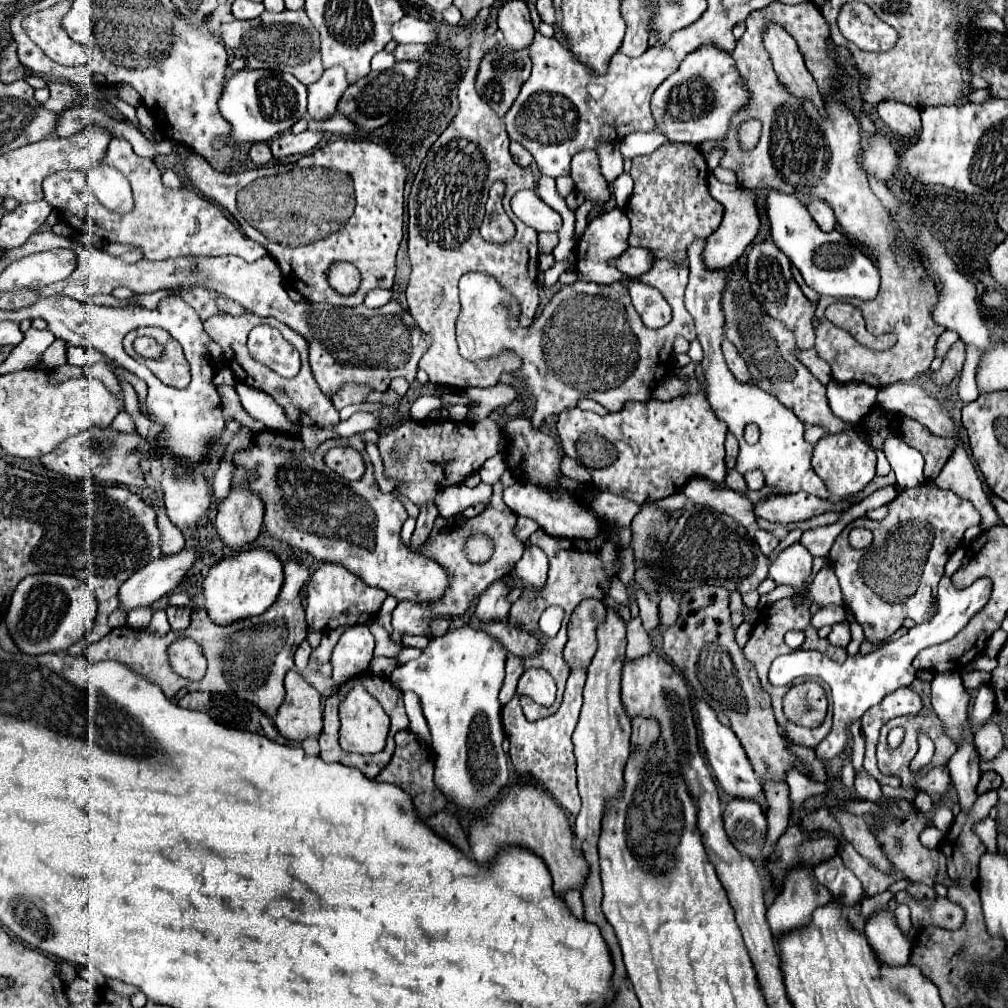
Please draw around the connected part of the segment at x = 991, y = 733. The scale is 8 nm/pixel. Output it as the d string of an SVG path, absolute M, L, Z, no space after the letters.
M989 722L987 726L981 726L975 736L973 736L973 742L975 742L975 748L979 752L979 758L989 762L993 760L1001 748L1003 748L1003 734L999 730L999 726L995 726L993 722Z

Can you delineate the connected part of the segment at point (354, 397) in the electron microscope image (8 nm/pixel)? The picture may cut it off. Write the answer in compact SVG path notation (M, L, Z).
M345 384L339 392L335 392L331 396L331 402L335 408L343 408L343 406L355 404L355 402L367 402L371 392L373 392L373 388L367 384Z

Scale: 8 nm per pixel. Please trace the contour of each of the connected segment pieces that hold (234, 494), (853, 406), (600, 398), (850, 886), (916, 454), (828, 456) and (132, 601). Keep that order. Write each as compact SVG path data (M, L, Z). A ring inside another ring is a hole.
M239 484L233 486L229 496L221 500L215 528L227 546L245 548L259 536L263 514L263 500L247 484Z
M831 380L827 384L827 398L833 414L849 424L863 422L863 414L875 406L877 390L873 386L839 386Z
M655 260L651 272L639 276L641 282L661 290L661 294L665 296L672 309L671 322L665 328L651 330L645 328L637 310L633 310L631 298L623 284L603 286L603 284L589 284L581 280L569 286L561 286L561 290L549 300L549 320L535 320L529 328L519 328L515 322L519 310L515 298L511 298L503 288L499 288L499 283L492 276L480 272L467 273L461 277L458 285L461 302L461 314L457 324L459 354L475 364L499 356L503 352L513 352L517 358L521 358L523 364L515 372L515 376L525 384L525 388L535 398L535 412L531 418L531 424L535 429L540 428L545 416L569 408L577 408L577 402L581 398L591 398L601 406L605 406L609 412L619 412L627 402L647 402L647 398L651 398L653 388L671 376L673 340L677 336L683 336L689 342L695 338L693 318L683 306L687 274L689 274L687 266L675 266L675 262L667 262L667 260Z
M839 856L829 858L827 862L821 862L819 866L815 866L813 876L847 908L859 904L865 898L861 882L855 878L855 874L851 874L851 870L843 866Z
M891 436L887 446L883 446L883 452L891 464L891 470L897 474L897 486L901 490L917 488L925 482L923 456L919 450L907 446L899 436Z
M847 428L837 434L823 436L813 450L813 468L815 472L827 482L827 488L833 496L845 498L849 494L855 494L863 490L875 476L875 450L871 450L869 442L853 428Z
M185 546L177 554L165 554L145 568L137 570L119 590L119 602L127 610L153 604L161 596L175 590L195 560L201 556L199 548Z

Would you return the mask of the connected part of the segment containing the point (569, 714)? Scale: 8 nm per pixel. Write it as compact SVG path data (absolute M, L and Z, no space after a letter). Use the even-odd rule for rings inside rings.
M571 670L569 680L567 680L567 688L565 688L565 696L563 696L563 704L559 706L559 710L553 716L541 718L537 722L529 722L523 716L517 698L513 698L501 710L503 730L505 730L505 734L511 742L509 756L511 756L511 762L515 766L515 770L527 782L545 788L557 800L557 804L561 804L571 814L577 814L579 808L581 808L581 798L577 794L575 756L573 756L571 734L575 730L579 710L581 710L581 702L583 702L583 698L581 698L583 684L585 684L585 670Z

